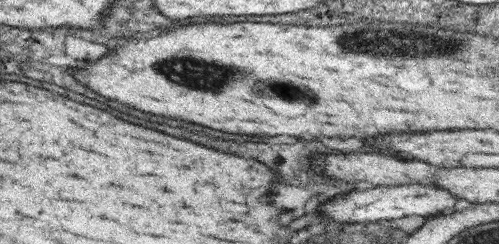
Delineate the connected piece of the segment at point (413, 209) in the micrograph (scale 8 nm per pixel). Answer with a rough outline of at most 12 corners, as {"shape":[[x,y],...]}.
{"shape":[[413,182],[352,190],[326,202],[326,220],[427,217],[458,199]]}

